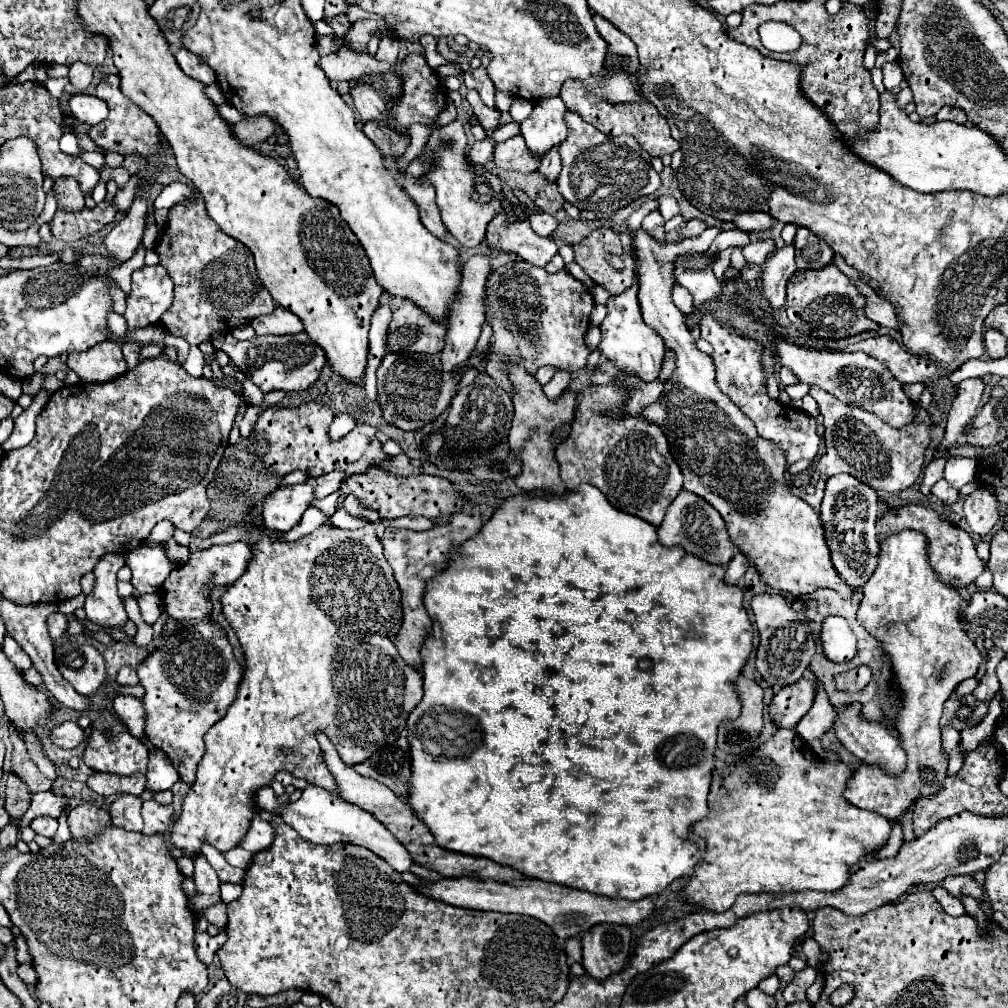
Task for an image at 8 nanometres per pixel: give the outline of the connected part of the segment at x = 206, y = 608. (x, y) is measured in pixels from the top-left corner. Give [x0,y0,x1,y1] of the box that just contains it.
[162,542,252,620]

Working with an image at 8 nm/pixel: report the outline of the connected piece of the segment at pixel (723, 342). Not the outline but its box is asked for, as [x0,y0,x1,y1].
[700,314,820,464]

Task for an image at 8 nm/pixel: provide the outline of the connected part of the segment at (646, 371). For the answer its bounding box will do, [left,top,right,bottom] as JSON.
[600,276,664,382]

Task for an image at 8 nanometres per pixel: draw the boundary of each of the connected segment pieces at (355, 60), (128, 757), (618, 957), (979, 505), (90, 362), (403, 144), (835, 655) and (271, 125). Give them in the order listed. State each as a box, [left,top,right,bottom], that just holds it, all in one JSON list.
[[320,46,390,82],[84,710,148,774],[582,924,632,978],[964,486,1000,538],[66,340,126,382],[362,122,410,158],[819,617,856,662],[232,116,278,146]]

